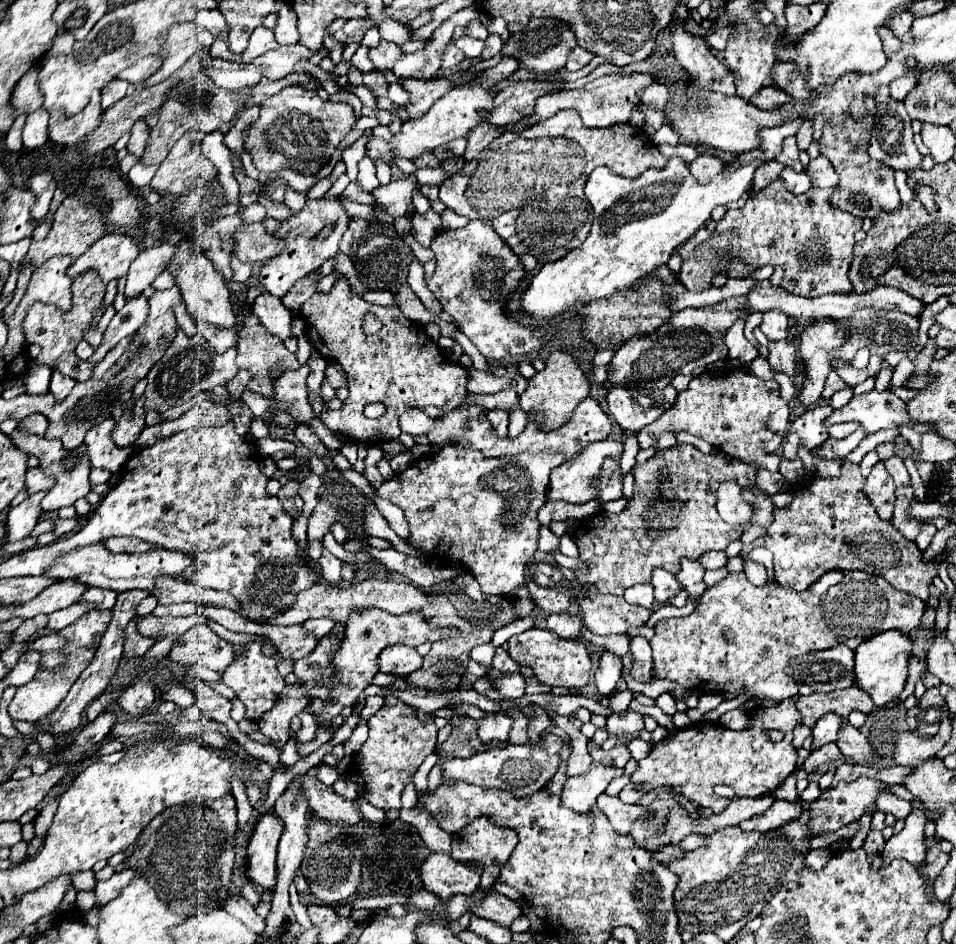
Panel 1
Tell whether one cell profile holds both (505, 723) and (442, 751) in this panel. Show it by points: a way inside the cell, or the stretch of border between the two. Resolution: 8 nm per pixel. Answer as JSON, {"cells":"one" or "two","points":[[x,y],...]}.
{"cells":"two","points":[[477,721],[477,724],[479,726],[479,737],[481,738],[481,741],[484,741],[485,745]]}

